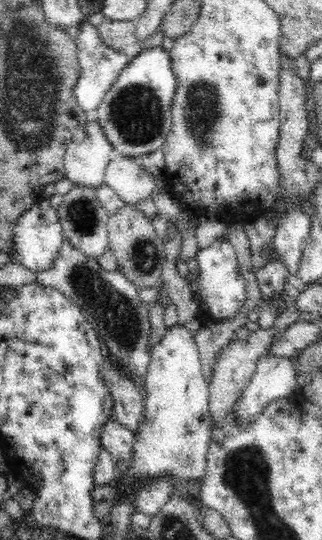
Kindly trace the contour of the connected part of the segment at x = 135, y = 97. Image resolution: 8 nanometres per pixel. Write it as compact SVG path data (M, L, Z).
M162 45L142 49L119 73L94 117L101 123L105 137L116 152L139 159L162 148L172 126L171 104L176 90L177 77L169 51Z

